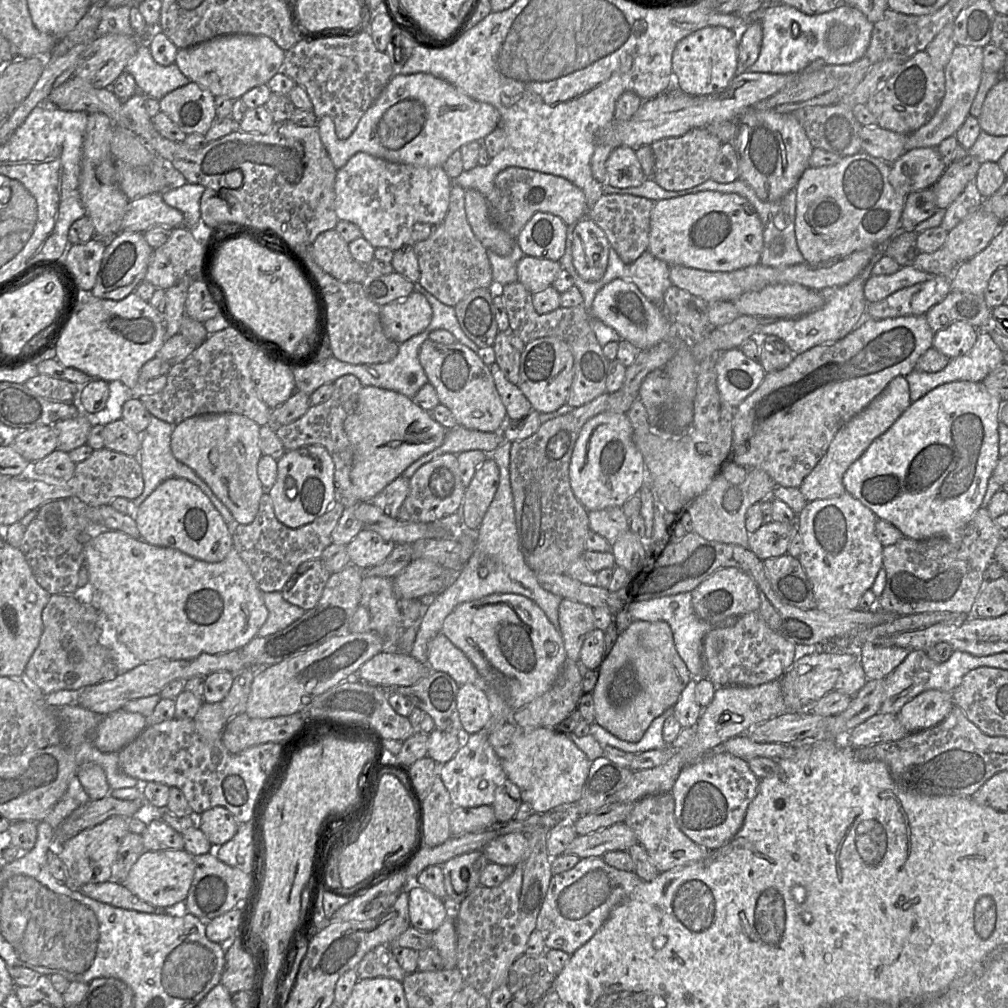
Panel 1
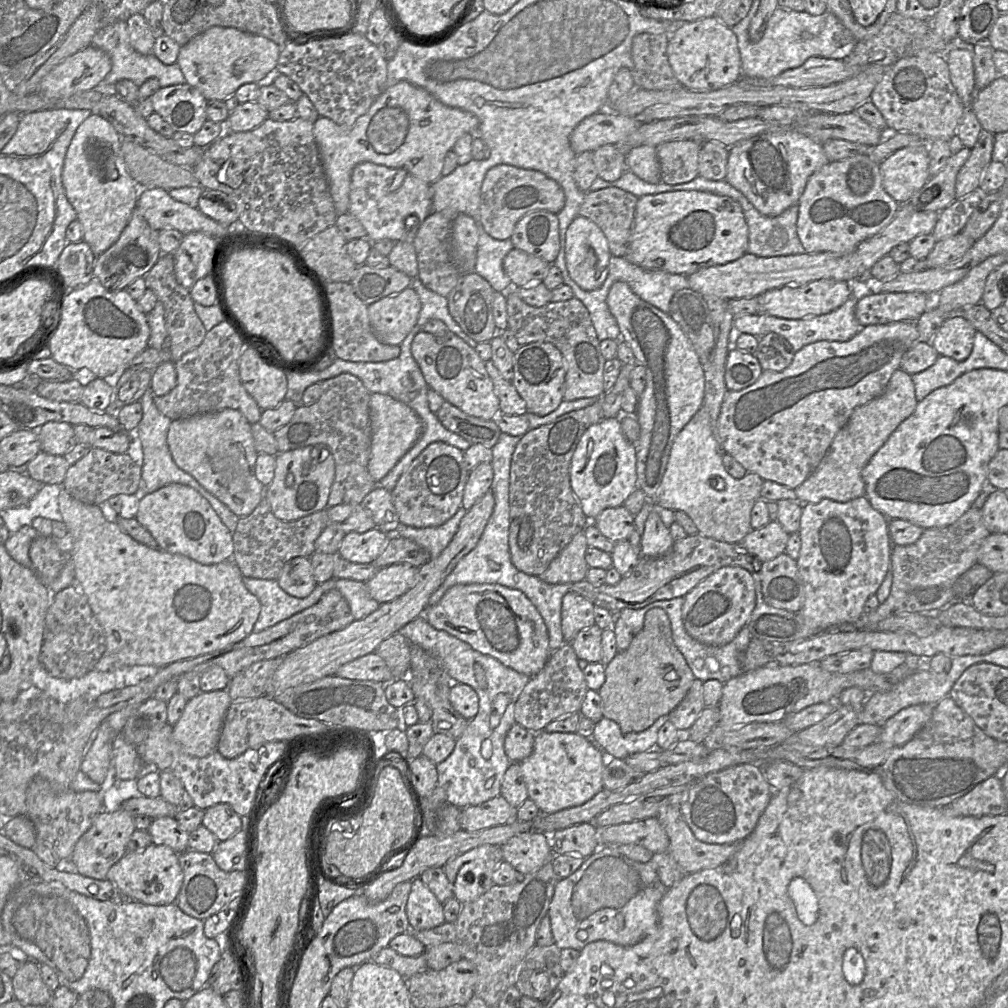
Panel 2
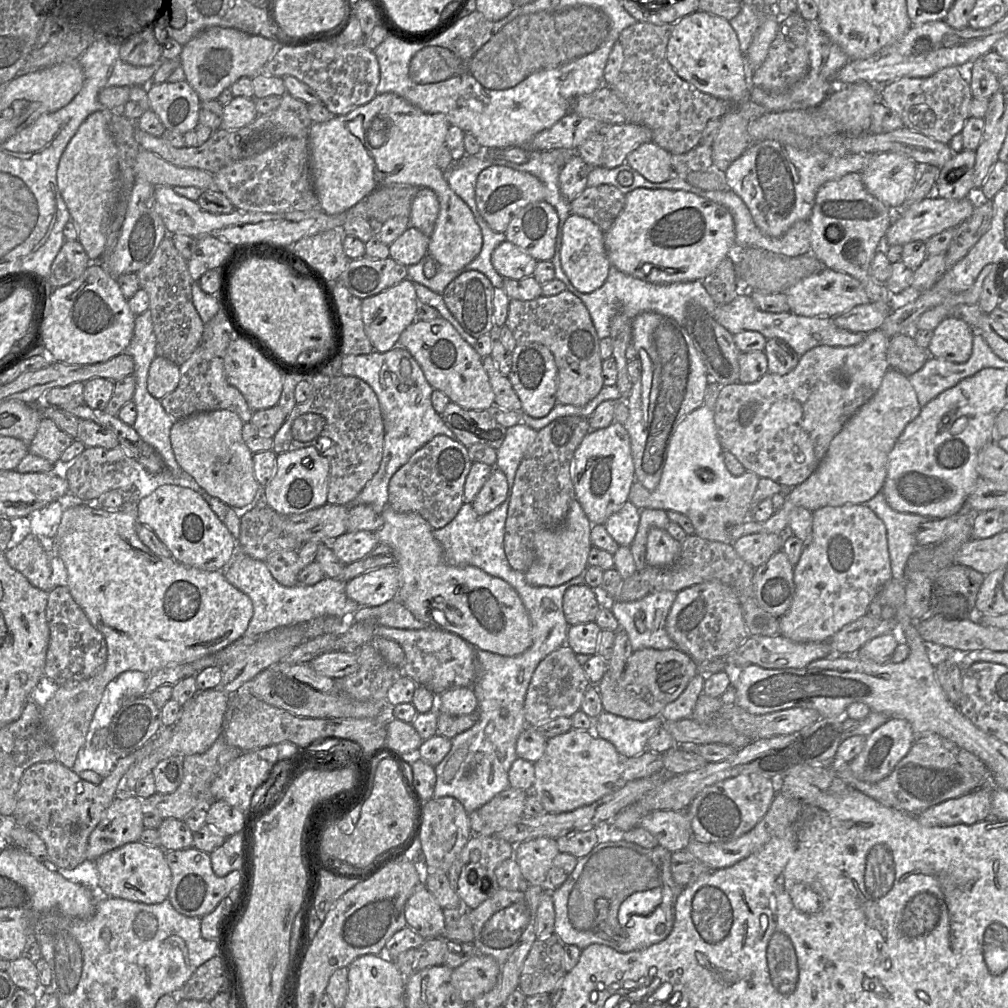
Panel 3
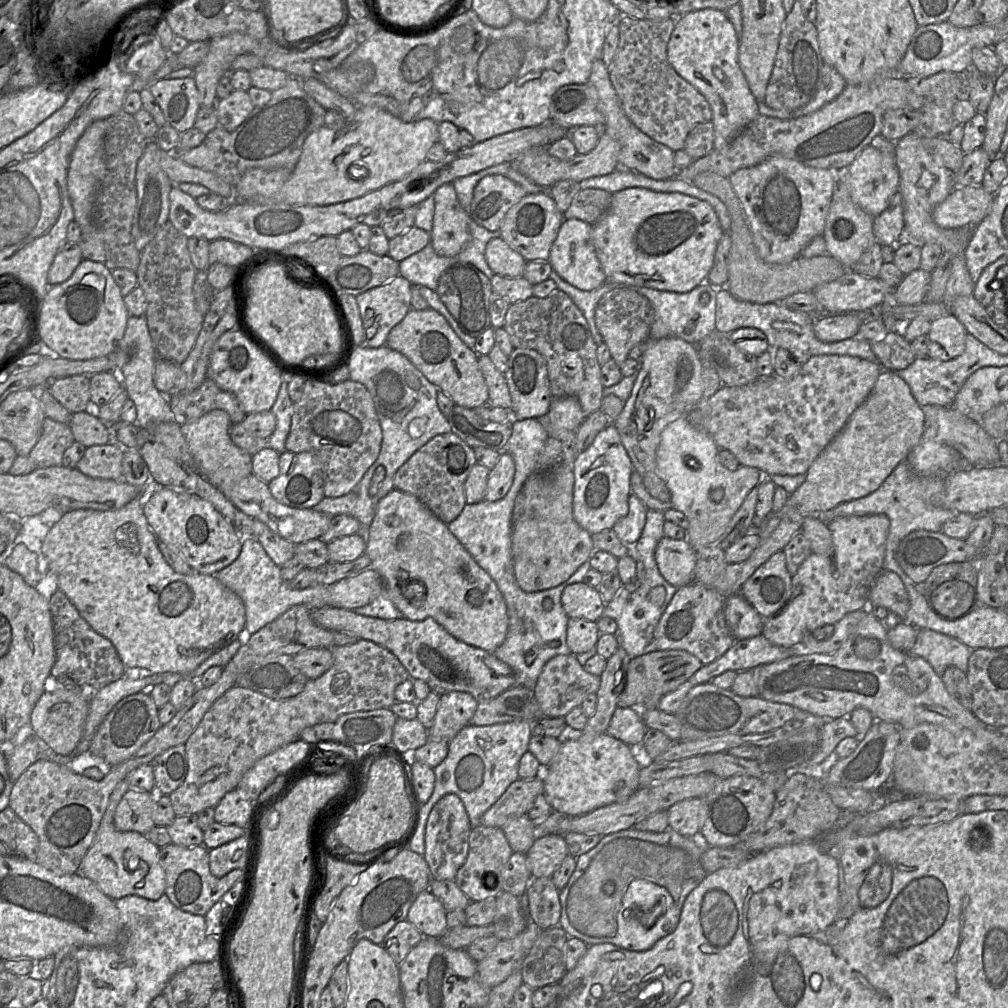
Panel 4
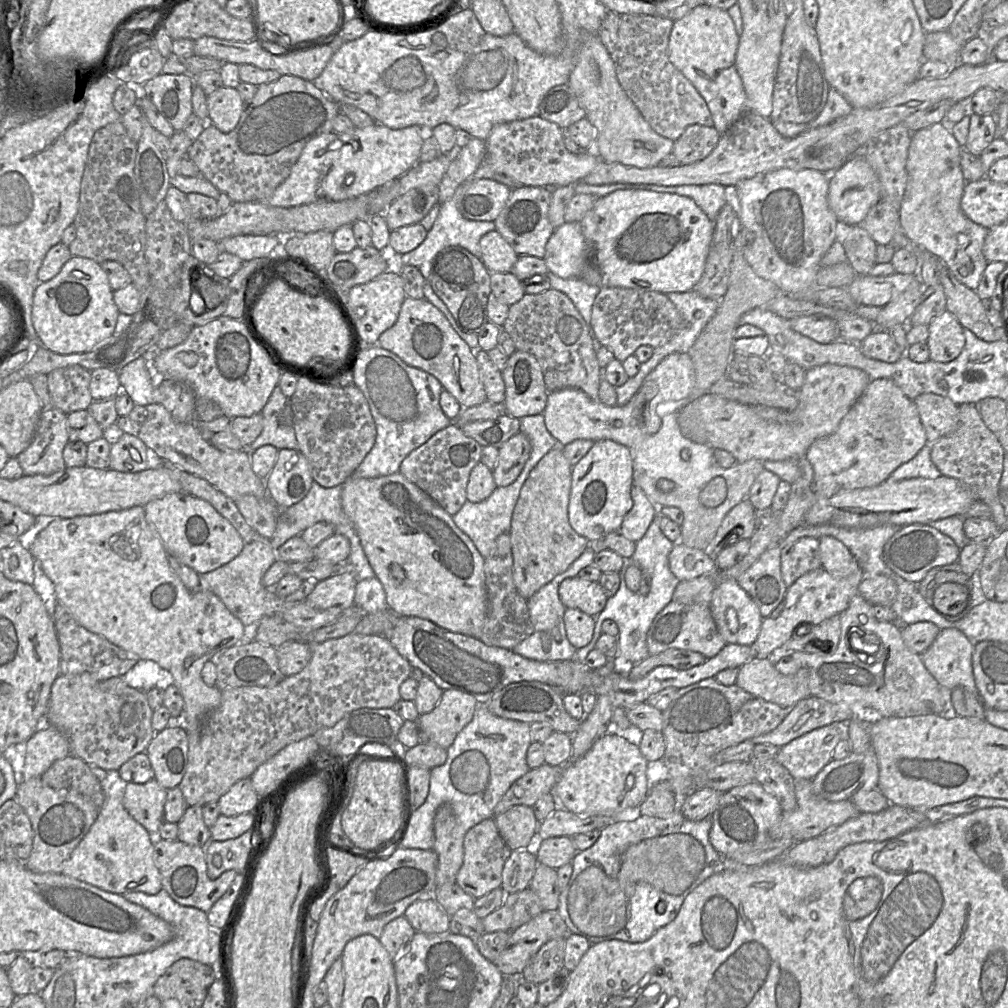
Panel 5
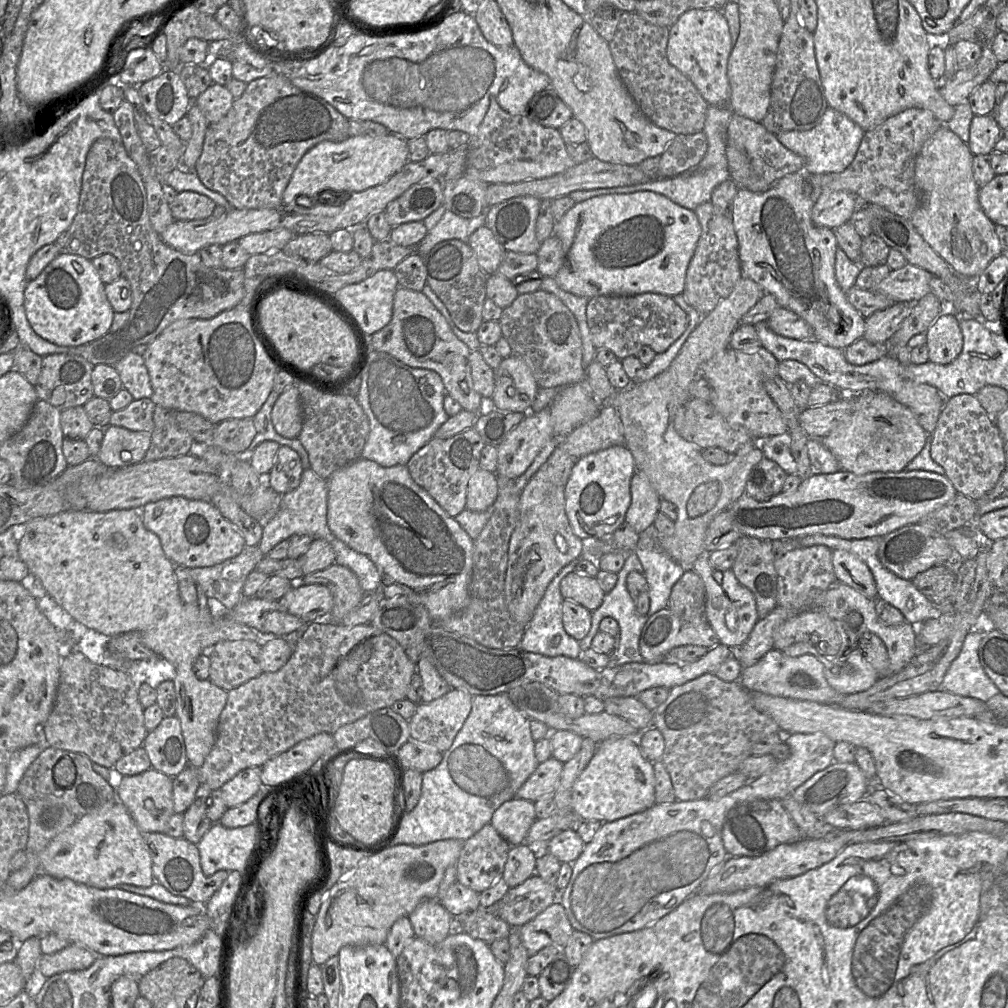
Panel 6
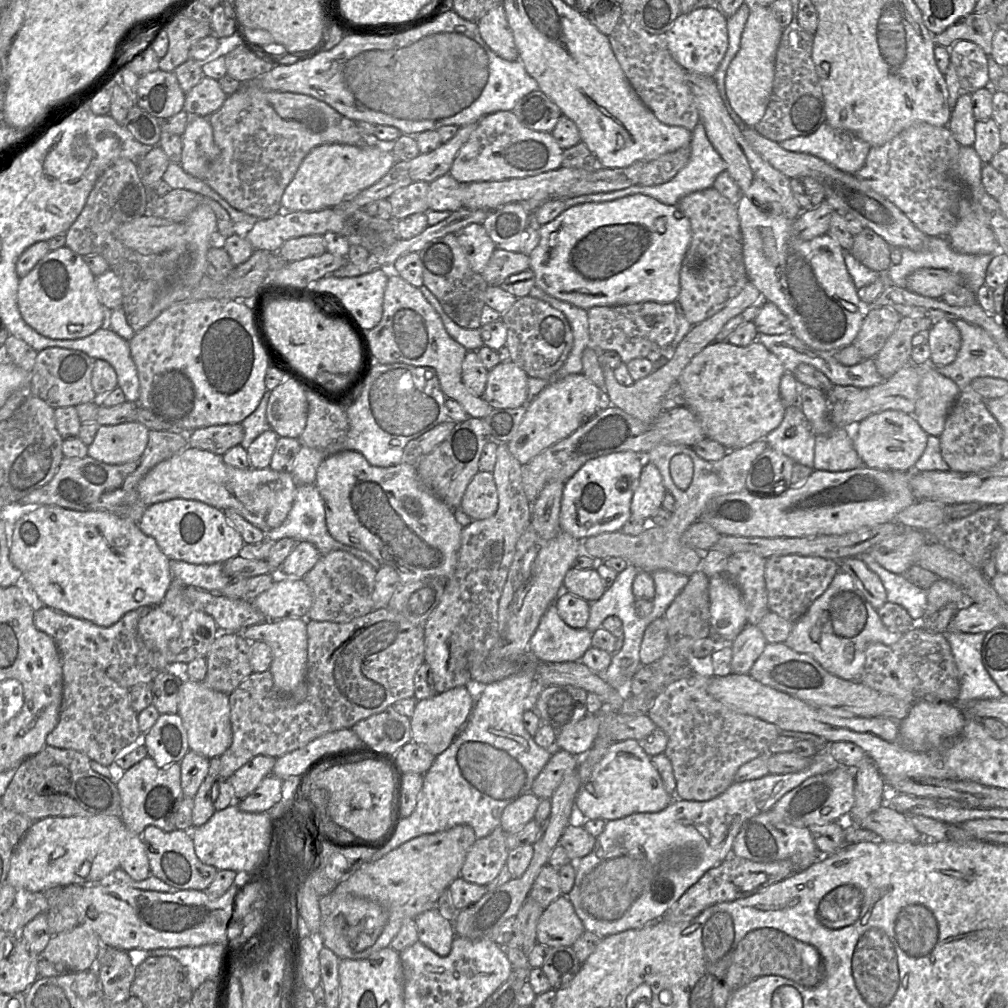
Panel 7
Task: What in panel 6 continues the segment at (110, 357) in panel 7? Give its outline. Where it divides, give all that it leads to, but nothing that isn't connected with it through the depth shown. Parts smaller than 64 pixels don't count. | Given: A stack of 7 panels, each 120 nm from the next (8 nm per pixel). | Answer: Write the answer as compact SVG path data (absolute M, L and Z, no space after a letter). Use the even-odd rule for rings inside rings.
M131 351L113 367L121 378L123 388L134 400L152 397L153 388L143 356Z

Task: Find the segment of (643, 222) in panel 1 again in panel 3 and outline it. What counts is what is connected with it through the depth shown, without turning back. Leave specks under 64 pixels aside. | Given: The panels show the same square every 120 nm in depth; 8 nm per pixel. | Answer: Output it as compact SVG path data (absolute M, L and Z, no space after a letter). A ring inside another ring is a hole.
M612 185L586 187L570 203L570 211L591 220L605 233L622 212L625 201L626 195Z

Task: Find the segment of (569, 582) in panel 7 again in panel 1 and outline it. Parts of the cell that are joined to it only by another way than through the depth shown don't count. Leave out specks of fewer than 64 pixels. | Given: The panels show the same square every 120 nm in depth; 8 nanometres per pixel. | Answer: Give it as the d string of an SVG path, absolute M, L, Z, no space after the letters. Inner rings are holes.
M561 599L558 607L559 632L563 639L566 658L579 660L584 636L593 630L592 608L571 599Z

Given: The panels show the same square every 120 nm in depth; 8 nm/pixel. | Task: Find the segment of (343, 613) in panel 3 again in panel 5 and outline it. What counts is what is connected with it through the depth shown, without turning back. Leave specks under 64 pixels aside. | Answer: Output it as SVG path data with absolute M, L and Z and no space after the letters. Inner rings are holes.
M257 538L245 543L241 553L229 563L201 575L201 585L218 596L226 608L248 627L265 616L282 611L285 600L262 584L263 575L276 560L276 551L269 540Z

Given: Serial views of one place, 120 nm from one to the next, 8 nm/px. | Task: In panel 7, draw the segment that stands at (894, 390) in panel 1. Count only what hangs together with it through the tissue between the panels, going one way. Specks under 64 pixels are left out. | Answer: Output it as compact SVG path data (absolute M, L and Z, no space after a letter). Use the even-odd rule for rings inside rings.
M885 410L859 422L853 430L854 447L868 468L892 471L912 471L923 454L928 435L915 417L899 410Z

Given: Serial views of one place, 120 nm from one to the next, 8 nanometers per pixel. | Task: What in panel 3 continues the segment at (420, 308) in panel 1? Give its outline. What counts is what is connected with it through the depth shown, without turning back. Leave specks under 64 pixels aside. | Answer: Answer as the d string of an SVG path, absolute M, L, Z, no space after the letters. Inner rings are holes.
M408 278L379 294L363 299L361 314L364 331L374 351L385 353L398 345L400 334L415 320L417 308L418 299L414 283Z

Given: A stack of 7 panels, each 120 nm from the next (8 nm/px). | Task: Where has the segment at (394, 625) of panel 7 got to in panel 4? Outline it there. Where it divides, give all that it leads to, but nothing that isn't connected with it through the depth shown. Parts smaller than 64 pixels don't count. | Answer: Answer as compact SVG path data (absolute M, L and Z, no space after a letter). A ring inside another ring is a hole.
M359 639L351 645L331 646L328 649L333 656L331 668L316 679L308 679L304 689L294 697L276 700L247 688L233 686L211 705L185 743L187 775L183 783L169 795L176 816L198 814L206 808L215 808L228 792L236 789L243 775L259 759L299 739L305 728L334 722L348 713L390 708L396 703L396 687L410 678L393 653L372 641Z

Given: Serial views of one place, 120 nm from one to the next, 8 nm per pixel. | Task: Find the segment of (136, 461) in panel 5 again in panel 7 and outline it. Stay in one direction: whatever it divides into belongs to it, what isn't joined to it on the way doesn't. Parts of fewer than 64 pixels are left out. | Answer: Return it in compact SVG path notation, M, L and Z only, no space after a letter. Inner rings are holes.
M137 422L99 426L88 457L110 465L138 460L149 442L149 429Z

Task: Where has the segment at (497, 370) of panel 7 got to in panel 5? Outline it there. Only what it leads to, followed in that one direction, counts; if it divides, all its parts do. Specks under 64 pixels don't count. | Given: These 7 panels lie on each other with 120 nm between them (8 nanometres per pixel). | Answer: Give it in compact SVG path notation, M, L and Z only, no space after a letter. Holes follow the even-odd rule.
M515 350L501 374L505 384L505 413L515 418L543 414L549 392L541 366L533 355Z

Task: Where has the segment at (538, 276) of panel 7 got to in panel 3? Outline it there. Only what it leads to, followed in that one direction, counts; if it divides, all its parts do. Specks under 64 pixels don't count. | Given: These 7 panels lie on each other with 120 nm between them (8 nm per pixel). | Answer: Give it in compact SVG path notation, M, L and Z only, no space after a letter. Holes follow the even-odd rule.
M638 188L626 194L625 206L611 228L604 233L604 244L613 267L652 284L701 281L736 251L736 232L728 209L694 193Z

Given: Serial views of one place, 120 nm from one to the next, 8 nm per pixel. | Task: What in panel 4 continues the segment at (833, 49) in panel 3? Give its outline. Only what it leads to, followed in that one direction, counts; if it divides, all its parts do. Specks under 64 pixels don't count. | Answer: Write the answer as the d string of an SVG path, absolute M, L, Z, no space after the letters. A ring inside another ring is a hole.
M824 63L819 80L819 89L815 97L805 106L792 111L776 110L768 107L765 102L757 102L758 111L761 115L782 120L790 120L805 116L819 110L825 104L837 98L846 85L845 79L834 67Z

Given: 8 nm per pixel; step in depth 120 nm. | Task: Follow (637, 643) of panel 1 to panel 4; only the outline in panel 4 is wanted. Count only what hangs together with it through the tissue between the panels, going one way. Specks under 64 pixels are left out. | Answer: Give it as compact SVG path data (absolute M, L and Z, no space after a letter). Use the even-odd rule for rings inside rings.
M656 650L632 658L627 667L624 688L617 698L617 707L640 710L657 708L664 695L688 681L702 666L698 658L685 650Z

